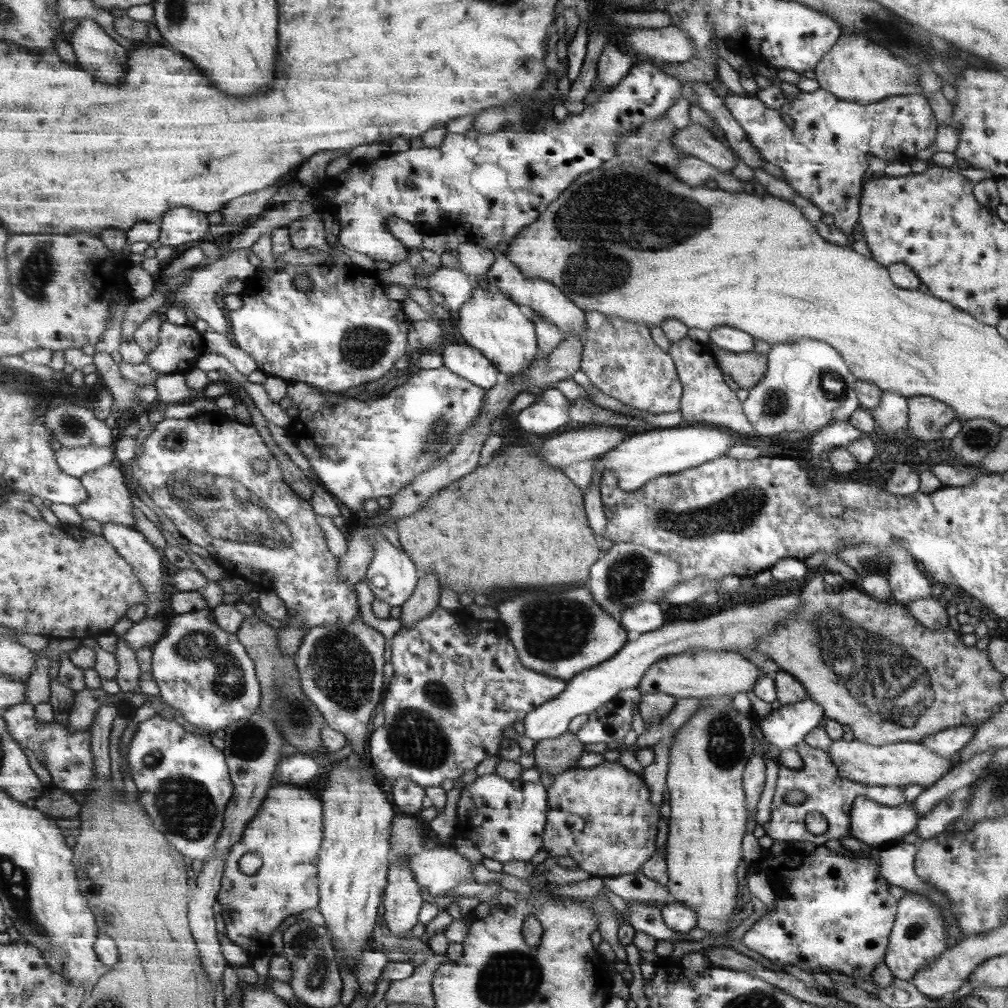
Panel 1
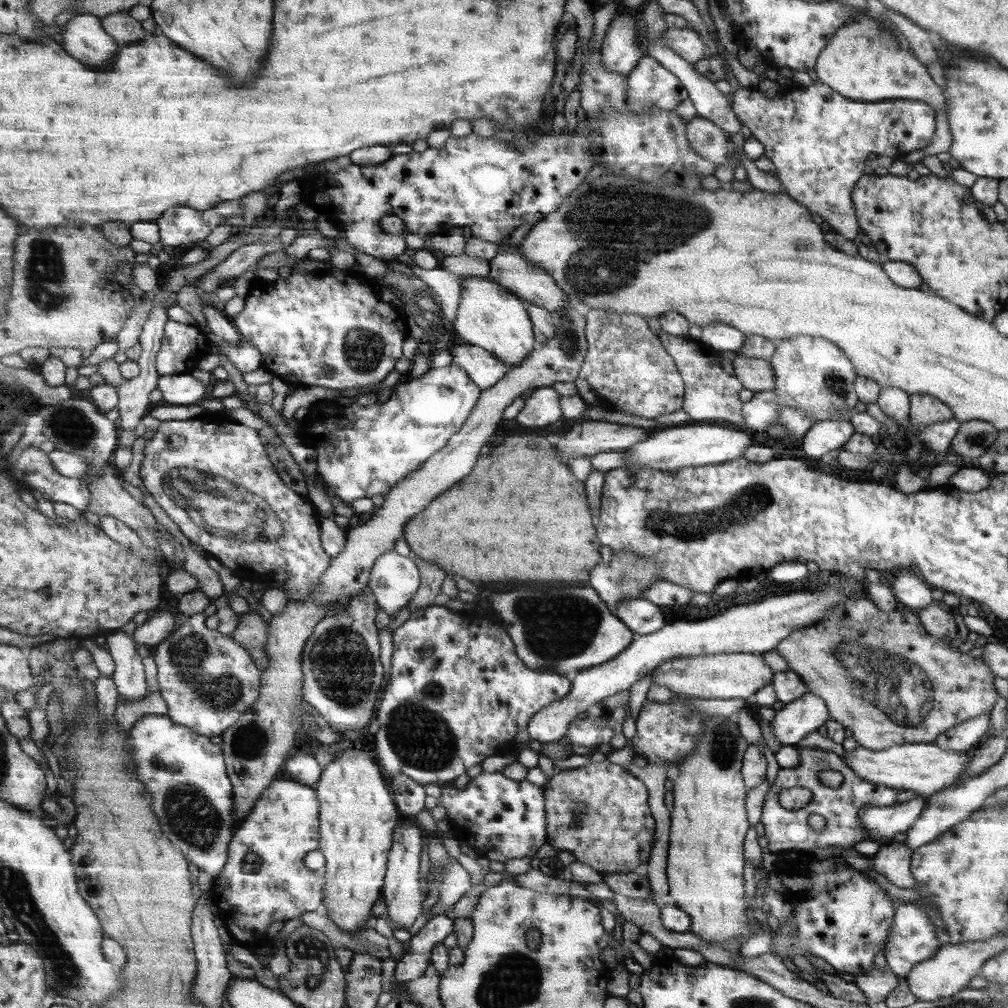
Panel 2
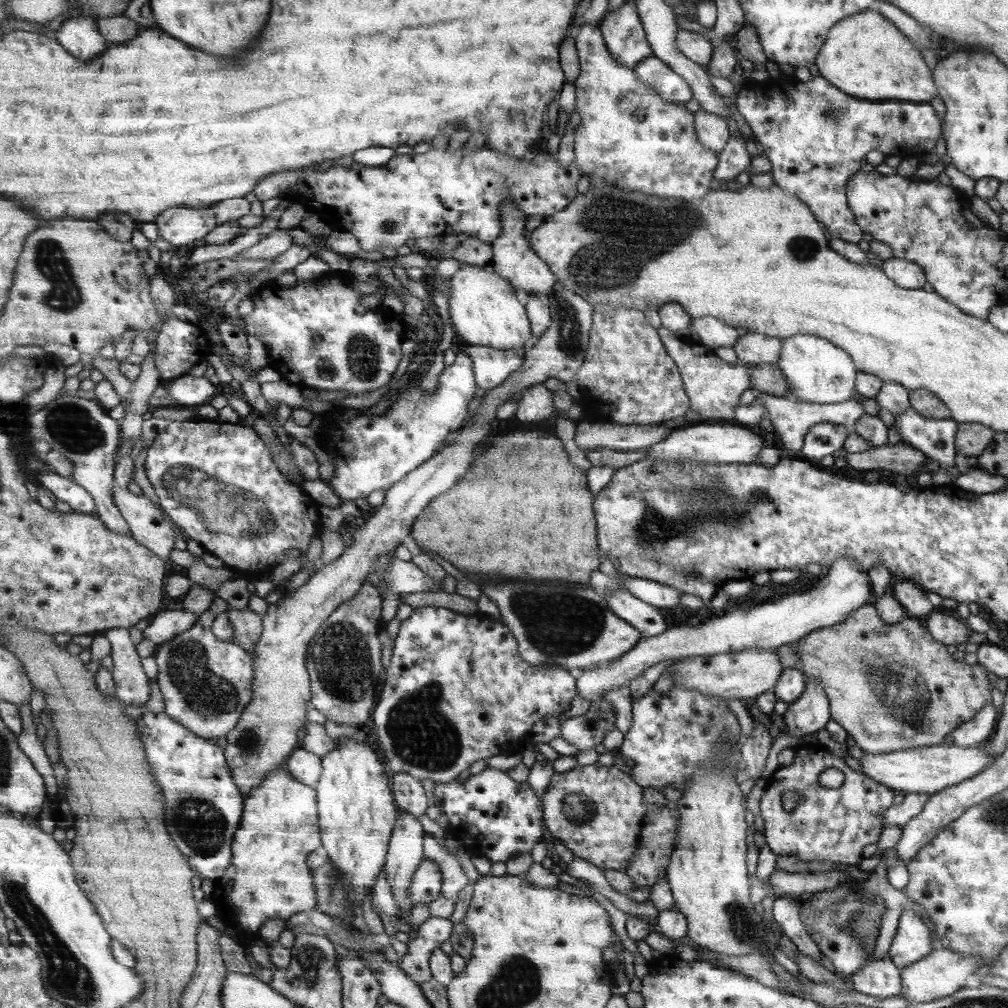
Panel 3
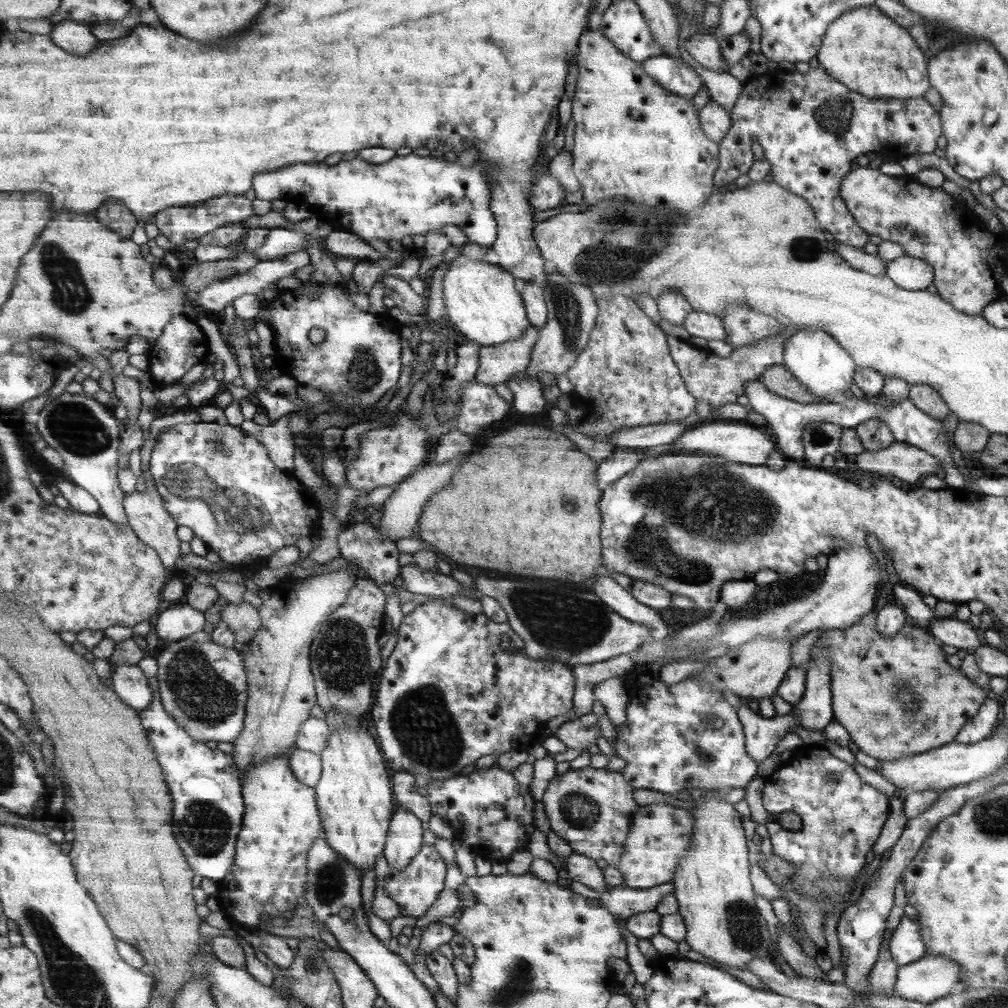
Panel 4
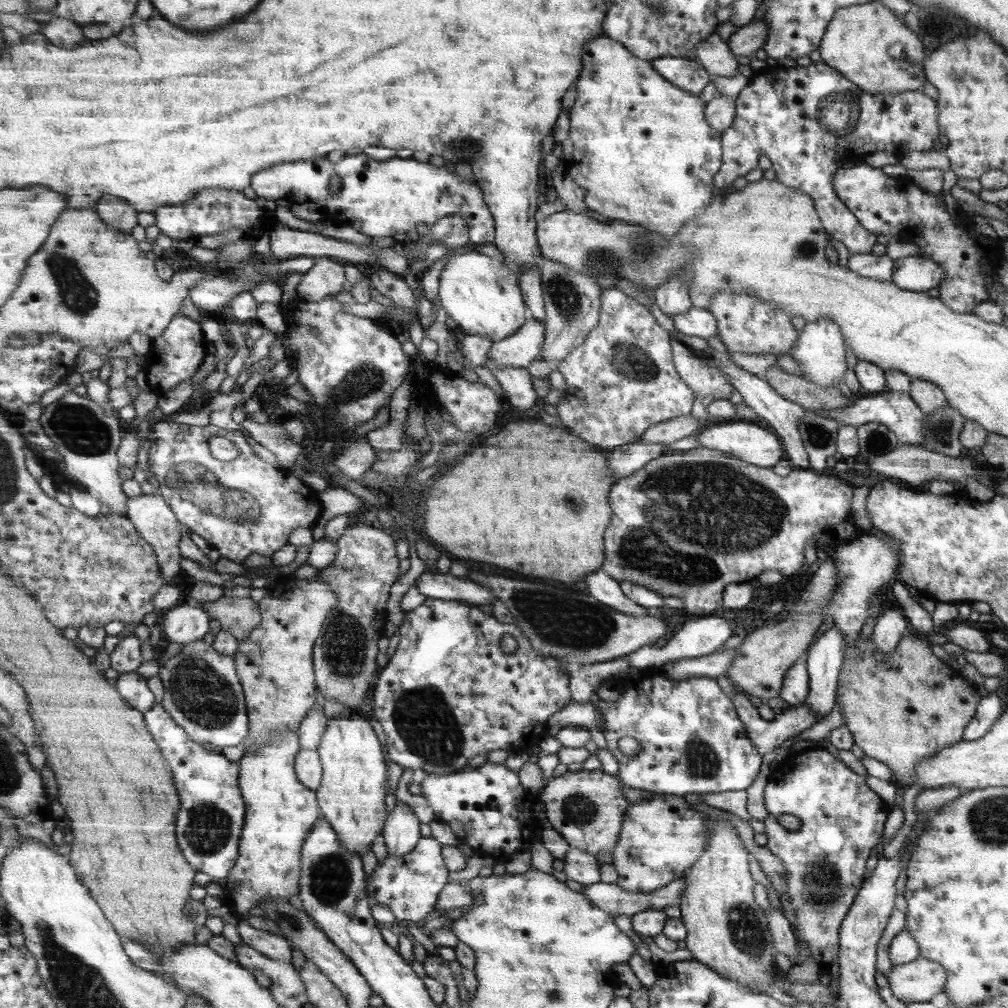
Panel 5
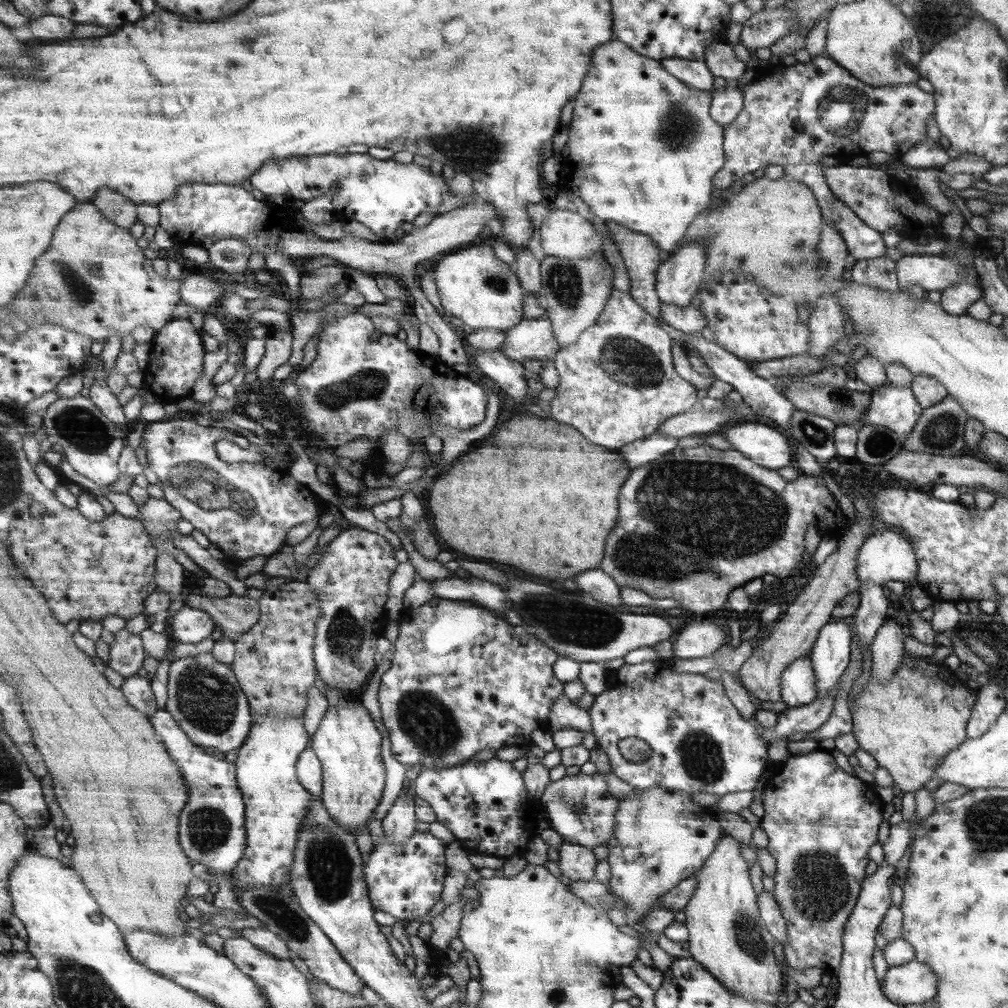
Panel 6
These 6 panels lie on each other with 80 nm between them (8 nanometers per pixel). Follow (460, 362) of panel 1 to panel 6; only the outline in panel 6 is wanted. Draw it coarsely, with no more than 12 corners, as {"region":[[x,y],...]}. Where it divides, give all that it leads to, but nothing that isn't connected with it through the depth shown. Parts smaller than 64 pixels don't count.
{"region":[[523,320],[498,348],[523,365],[553,361],[551,320]]}

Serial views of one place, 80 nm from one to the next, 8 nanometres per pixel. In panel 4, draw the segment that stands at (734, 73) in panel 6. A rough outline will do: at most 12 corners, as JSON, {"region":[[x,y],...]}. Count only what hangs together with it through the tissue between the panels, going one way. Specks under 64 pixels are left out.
{"region":[[690,32],[685,52],[707,70],[727,72],[718,41]]}

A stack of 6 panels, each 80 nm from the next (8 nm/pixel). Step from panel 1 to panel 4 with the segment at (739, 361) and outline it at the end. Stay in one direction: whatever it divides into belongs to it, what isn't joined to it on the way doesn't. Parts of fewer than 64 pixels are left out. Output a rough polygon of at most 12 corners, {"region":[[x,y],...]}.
{"region":[[782,365],[756,380],[775,396],[801,404],[821,402]]}

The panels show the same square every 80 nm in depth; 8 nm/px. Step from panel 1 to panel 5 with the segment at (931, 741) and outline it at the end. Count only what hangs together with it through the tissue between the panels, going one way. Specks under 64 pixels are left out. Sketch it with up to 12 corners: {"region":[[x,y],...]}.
{"region":[[983,692],[962,740],[981,738],[1001,713],[1001,699]]}

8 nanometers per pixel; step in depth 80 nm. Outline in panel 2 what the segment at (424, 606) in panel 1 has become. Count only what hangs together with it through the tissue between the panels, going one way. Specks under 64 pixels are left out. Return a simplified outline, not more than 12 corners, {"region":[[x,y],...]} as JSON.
{"region":[[419,558],[422,583],[408,604],[410,616],[440,603],[447,576],[439,566]]}

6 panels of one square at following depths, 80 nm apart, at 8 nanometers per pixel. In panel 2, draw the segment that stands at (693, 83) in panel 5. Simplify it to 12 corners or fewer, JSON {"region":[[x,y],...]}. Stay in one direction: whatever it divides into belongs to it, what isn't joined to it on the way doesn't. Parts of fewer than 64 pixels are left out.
{"region":[[649,56],[628,79],[633,114],[674,110],[689,95]]}

